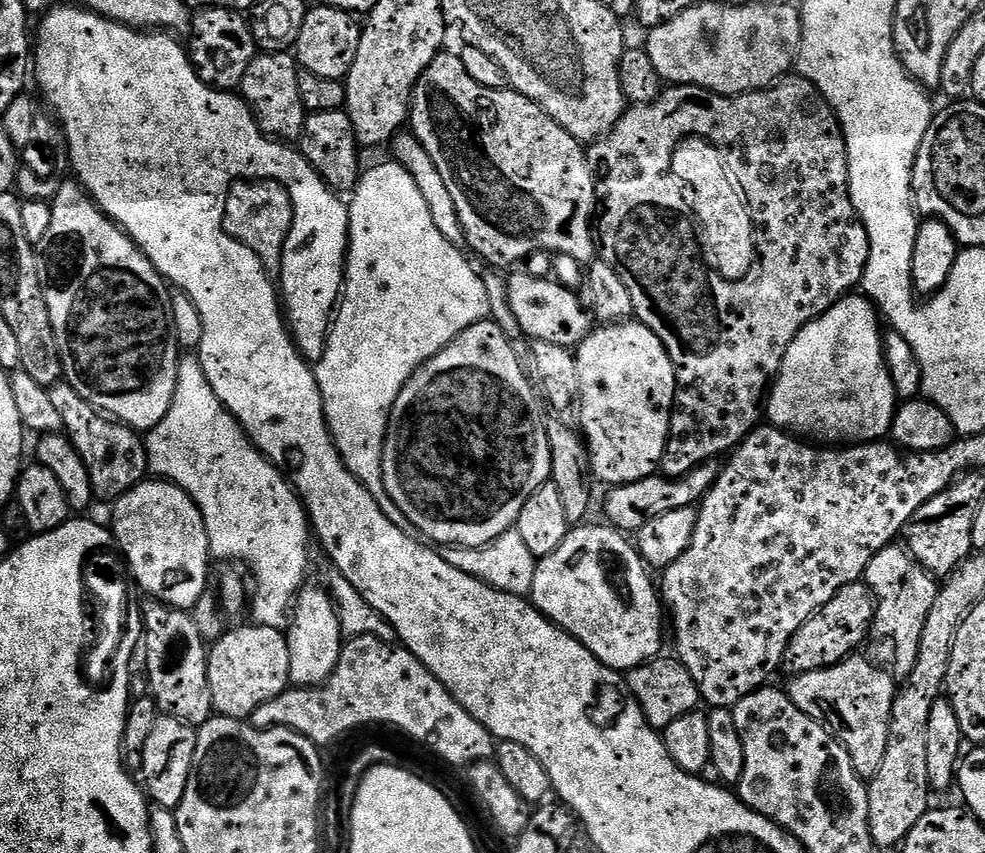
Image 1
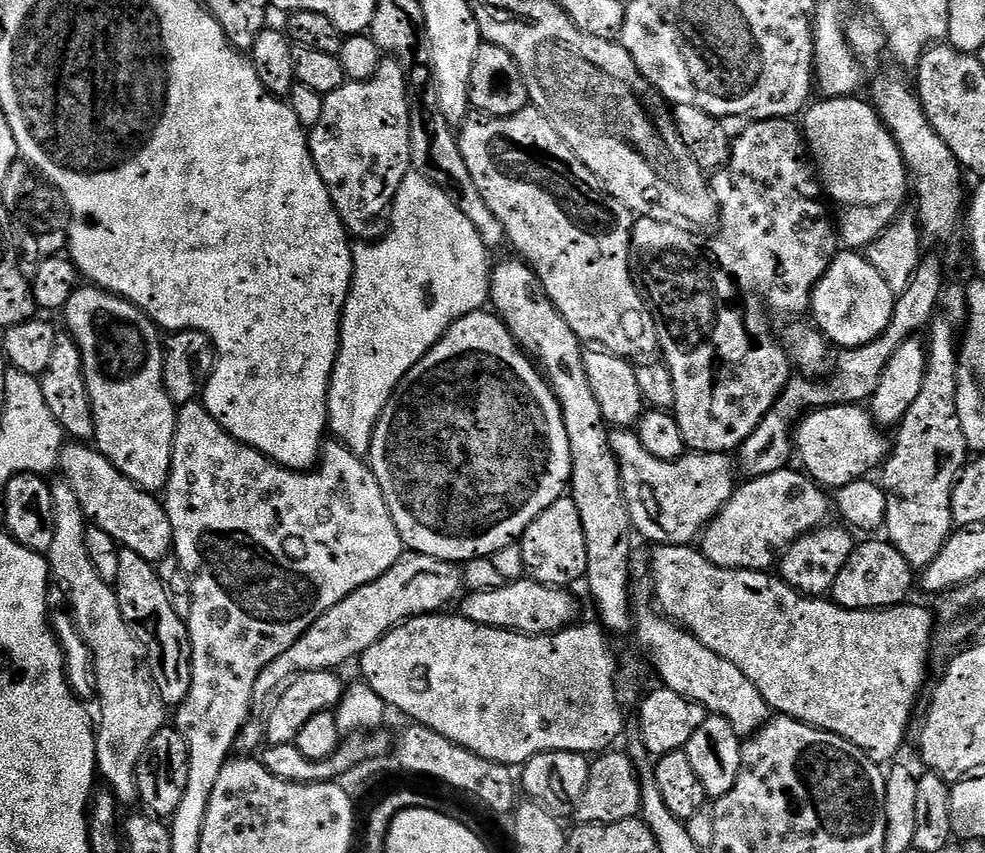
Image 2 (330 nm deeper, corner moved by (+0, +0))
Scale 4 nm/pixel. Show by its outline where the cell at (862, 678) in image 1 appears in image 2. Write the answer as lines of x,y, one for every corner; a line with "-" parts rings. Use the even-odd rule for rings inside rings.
662,544
651,549
652,552
652,588
656,591
655,607
667,616
673,624
687,630
702,646
714,650
726,662
734,662
754,686
758,686
758,694
767,702
773,713
789,716
808,724
811,728
820,728
824,732
832,732
835,736
846,738
858,750
866,753
875,764
887,765
887,760
892,760
900,752
904,744
904,735
908,732
908,723
912,720
912,711
916,708
916,699
924,688
924,675
928,672
928,655
934,652
934,616
924,608
919,608
913,602
905,602
893,608
882,608
878,612
863,612
862,610
846,610
842,606
832,603
828,598
806,596
796,588
791,588
779,575
771,571
755,572
745,568
723,568
714,566
704,557
699,547
686,544

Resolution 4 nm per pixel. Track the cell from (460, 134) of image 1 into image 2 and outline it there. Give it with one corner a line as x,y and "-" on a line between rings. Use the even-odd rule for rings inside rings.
534,107
523,108
518,110
518,114
510,114
509,116
488,116
485,112
472,110
469,111
468,117
459,124
458,132
460,132
458,133
460,153
462,158
466,158
466,166
470,169
470,178
474,178
474,186
478,186
482,198
486,198
486,206
490,206
490,210
494,210
495,223
504,227
509,242
521,252
517,253
523,257
528,267
532,269
532,273
538,277
544,293
548,295
552,305
562,314
562,318
566,318
570,330
574,330
574,334
585,345
599,346
603,351
613,352
615,356
625,358
633,358
632,356
651,357
648,355
651,352
655,353
658,348
656,323
650,314
646,301
641,298
636,283
632,280
632,267
628,261
628,255
632,249
634,213
626,206
622,206
622,202
618,202
618,198
609,194
601,184
600,179
576,157
574,150
570,150
570,146
562,138
562,134
558,134
558,130
554,130
554,126
548,121
546,114
542,114

